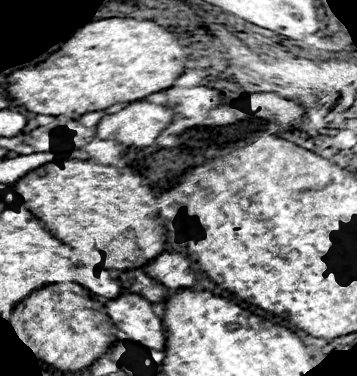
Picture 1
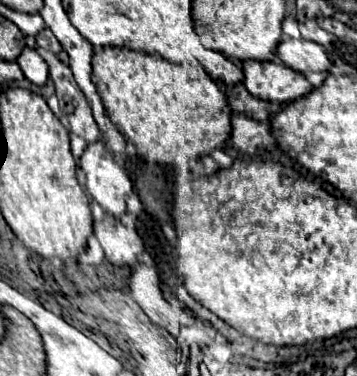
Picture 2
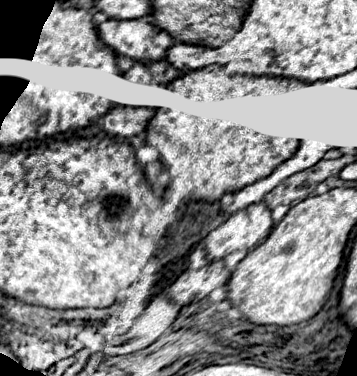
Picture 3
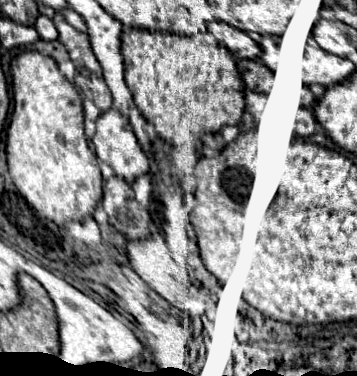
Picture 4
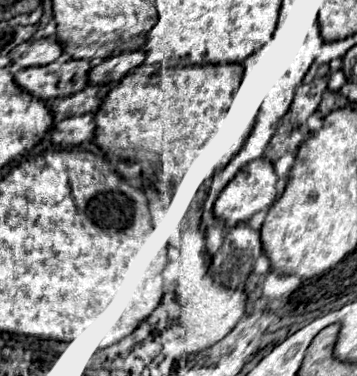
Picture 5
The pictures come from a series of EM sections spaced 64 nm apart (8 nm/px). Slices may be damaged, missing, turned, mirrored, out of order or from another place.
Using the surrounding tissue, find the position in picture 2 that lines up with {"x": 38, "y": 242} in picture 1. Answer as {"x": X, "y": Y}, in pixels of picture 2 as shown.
{"x": 152, "y": 35}

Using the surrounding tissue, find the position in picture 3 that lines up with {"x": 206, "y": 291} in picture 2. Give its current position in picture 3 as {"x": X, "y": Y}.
{"x": 99, "y": 295}

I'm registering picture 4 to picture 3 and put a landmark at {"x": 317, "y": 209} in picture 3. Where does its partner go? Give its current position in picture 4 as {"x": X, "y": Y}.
{"x": 53, "y": 91}

